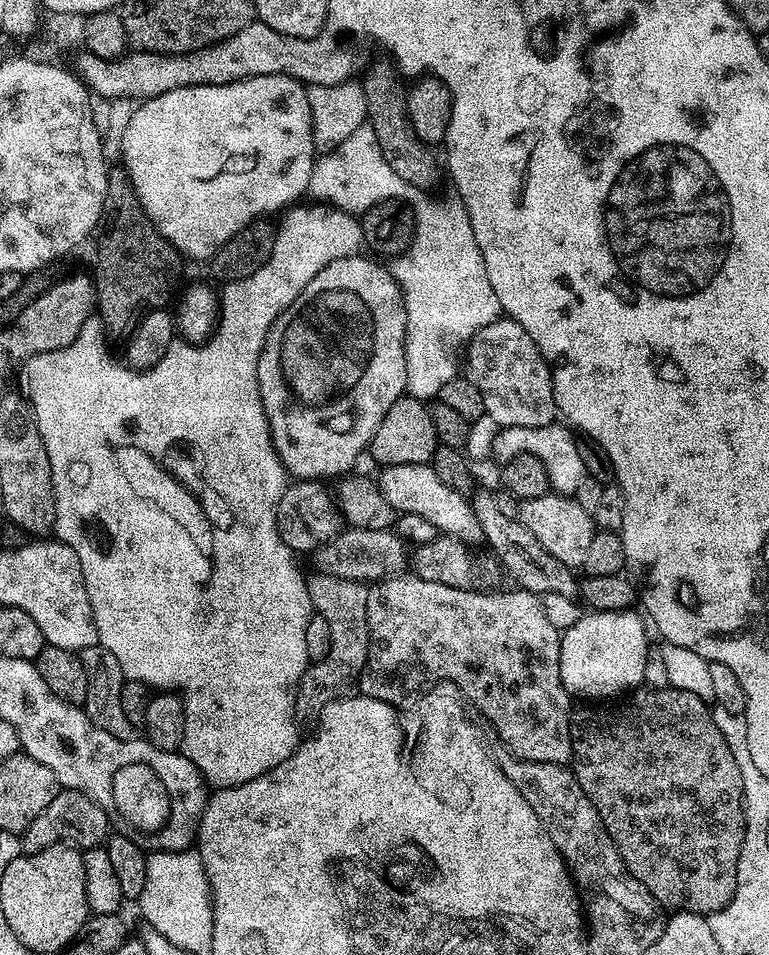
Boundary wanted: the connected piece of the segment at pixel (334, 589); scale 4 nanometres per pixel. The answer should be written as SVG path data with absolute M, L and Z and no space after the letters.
M316 574L313 580L307 581L307 586L315 615L326 618L326 622L330 622L330 650L326 658L309 663L299 686L296 687L296 718L300 722L310 719L311 716L312 719L319 717L320 711L327 704L342 700L344 696L349 695L357 687L360 672L364 669L368 657L368 619L366 618L368 588L355 580L343 580L327 574Z

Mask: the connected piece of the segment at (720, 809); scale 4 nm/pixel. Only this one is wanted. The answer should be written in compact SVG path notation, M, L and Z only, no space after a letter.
M641 686L619 702L612 702L607 706L584 707L588 708L577 707L572 714L570 771L575 776L578 786L582 786L586 798L590 798L594 810L598 810L600 821L603 822L604 828L610 834L610 838L614 842L622 862L630 870L630 874L634 874L634 878L638 878L638 882L642 882L642 886L646 886L646 890L650 890L650 894L656 899L657 904L665 909L697 912L698 915L705 918L714 912L722 911L735 893L736 867L744 836L743 790L742 775L739 773L738 765L734 762L733 755L730 754L726 740L718 732L718 727L714 726L712 708L705 700L698 698L698 694L690 694L690 690L678 690L671 686L667 688Z

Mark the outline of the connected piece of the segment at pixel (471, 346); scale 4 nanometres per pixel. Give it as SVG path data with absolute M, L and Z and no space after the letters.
M501 318L479 328L467 341L468 357L464 360L466 379L478 386L487 419L506 428L537 428L553 423L557 419L556 391L552 385L552 369L538 350L534 338L518 326L518 322Z

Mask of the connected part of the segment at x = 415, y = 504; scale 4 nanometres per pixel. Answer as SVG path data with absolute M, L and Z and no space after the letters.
M389 464L381 472L384 473L378 479L379 490L395 512L418 514L434 522L437 533L456 536L465 542L481 539L480 523L469 499L458 490L446 486L438 478L432 464Z

